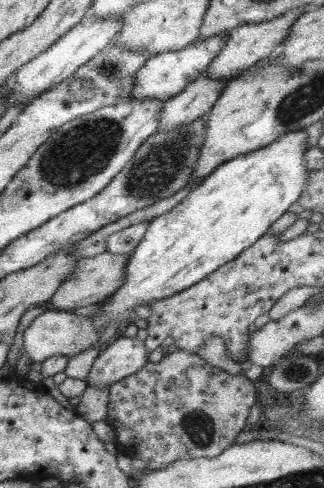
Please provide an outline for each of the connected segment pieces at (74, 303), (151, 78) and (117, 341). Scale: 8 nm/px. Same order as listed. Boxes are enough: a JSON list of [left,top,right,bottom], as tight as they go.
[[52,251,128,311],[128,36,223,102],[86,334,151,387]]

